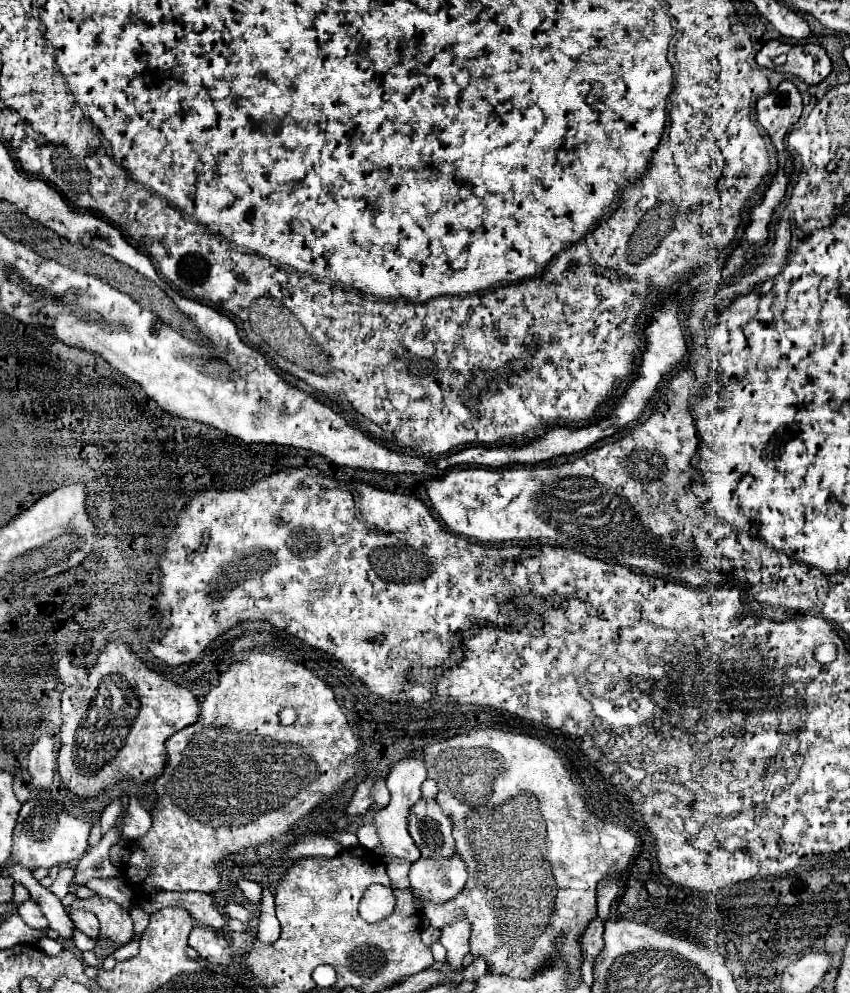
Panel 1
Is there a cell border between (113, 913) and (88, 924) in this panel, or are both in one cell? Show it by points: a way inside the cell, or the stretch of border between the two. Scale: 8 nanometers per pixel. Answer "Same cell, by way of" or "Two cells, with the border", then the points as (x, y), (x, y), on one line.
Two cells, with the border (72, 906), (87, 910), (88, 912), (91, 912), (92, 914), (96, 915), (96, 918), (98, 918), (99, 920), (99, 936), (97, 937), (97, 939)

